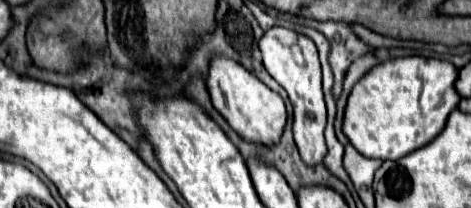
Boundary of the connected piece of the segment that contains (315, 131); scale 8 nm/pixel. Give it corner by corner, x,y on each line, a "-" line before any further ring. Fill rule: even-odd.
273,27
261,37
259,49
263,53
265,69
287,91
289,101
293,105
293,135
295,135
295,143
299,147
301,159
309,167
323,163
323,159
327,155
327,145
325,145
325,137
323,137
323,129
325,129
325,121
327,121
327,109
325,109
323,91
321,91
321,65
319,65
315,43
309,37
305,37
305,35
301,35
293,29
-
293,45
297,45
301,49
303,65
299,65
293,59
293,53
291,53

